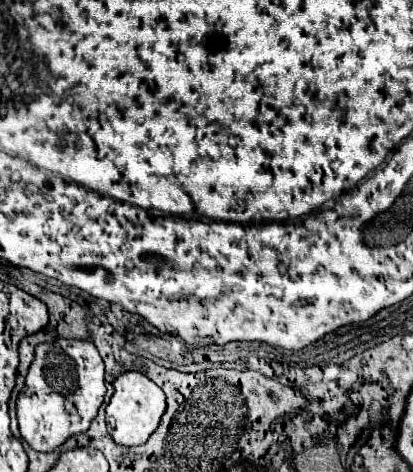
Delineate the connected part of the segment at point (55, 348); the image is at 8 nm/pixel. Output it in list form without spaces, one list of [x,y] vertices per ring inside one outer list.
[[[54,339],[34,349],[34,361],[26,375],[26,387],[16,399],[18,429],[36,451],[52,451],[70,435],[84,433],[104,399],[104,363],[92,341]]]

